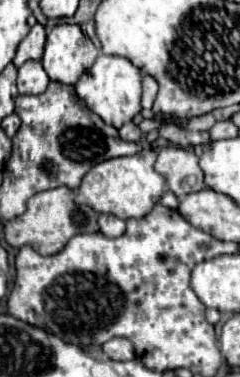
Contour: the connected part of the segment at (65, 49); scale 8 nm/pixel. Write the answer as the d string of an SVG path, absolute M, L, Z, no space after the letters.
M57 24L47 32L41 64L55 82L75 84L97 58L93 42L75 24Z

